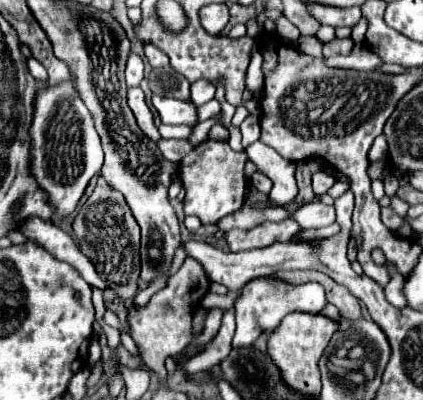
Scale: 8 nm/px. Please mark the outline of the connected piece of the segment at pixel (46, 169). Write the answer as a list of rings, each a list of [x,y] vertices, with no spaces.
[[[73,77],[59,85],[59,89],[43,89],[35,99],[35,121],[31,125],[33,137],[33,161],[31,169],[39,181],[41,189],[47,189],[55,209],[59,209],[59,219],[75,211],[87,183],[99,173],[103,165],[101,139],[93,127],[91,115],[79,95],[73,89]]]

